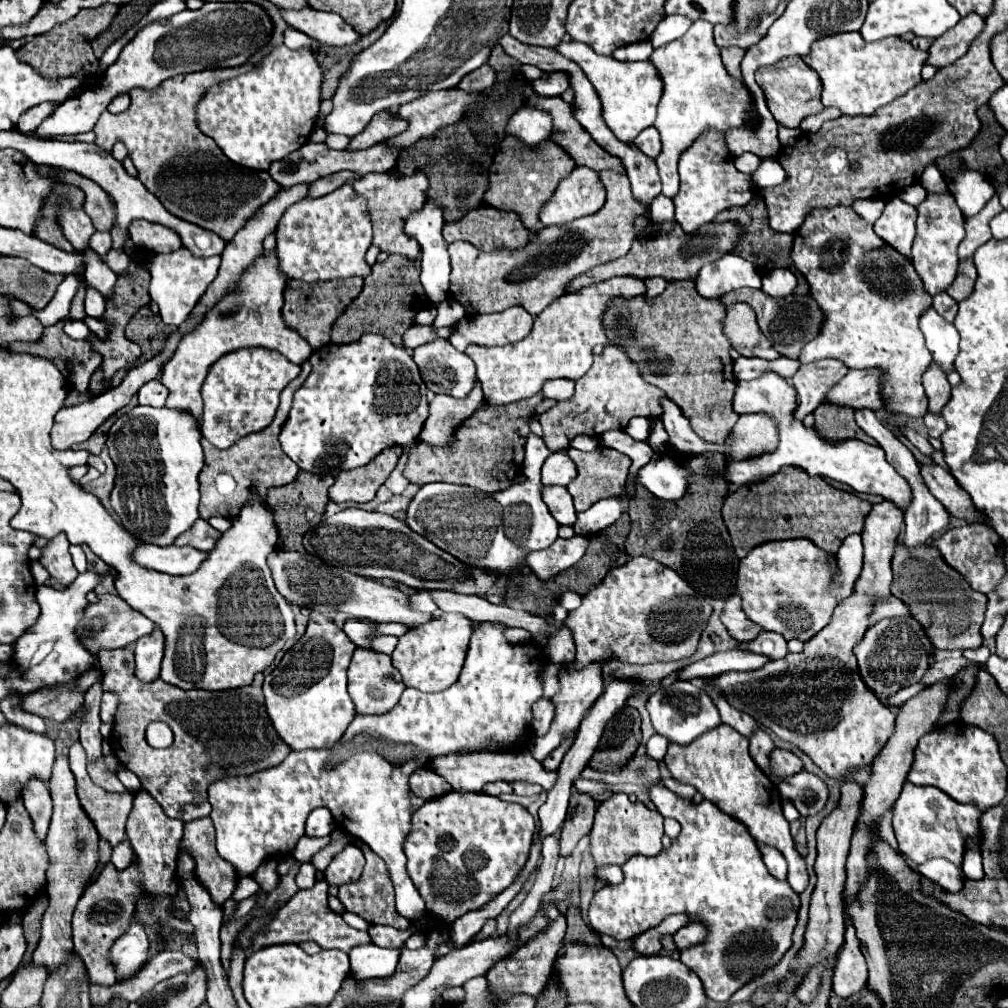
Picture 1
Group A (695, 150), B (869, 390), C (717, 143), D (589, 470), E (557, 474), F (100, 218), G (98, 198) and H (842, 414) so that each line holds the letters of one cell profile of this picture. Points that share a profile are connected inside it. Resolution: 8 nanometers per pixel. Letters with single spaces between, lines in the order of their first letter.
A C
B
D
E
F G
H

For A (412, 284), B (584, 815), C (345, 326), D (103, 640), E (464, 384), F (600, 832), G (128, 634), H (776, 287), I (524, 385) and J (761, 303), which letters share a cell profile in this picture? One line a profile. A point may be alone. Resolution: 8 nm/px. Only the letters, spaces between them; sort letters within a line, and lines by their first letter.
A C
B
D G
E
F
H
I
J

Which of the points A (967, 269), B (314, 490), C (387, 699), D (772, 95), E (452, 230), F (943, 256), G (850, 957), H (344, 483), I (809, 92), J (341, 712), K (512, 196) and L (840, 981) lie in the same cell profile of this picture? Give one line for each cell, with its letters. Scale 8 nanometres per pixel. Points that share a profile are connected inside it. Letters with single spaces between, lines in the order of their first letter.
A
B
C
D I
E
F
G L
H
J
K

